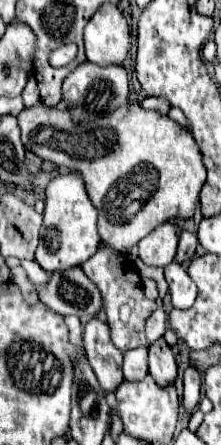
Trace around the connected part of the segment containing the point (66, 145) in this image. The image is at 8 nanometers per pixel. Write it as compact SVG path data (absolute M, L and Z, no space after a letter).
M39 104L35 108L25 108L19 114L19 126L21 140L27 150L35 152L41 160L49 160L61 168L77 170L83 174L87 194L99 212L99 236L111 248L127 256L137 254L139 240L153 232L159 224L171 218L193 216L199 192L205 184L205 166L201 162L199 148L193 136L171 118L161 116L157 112L147 112L135 104L127 104L95 124L75 126L67 110L57 110Z

